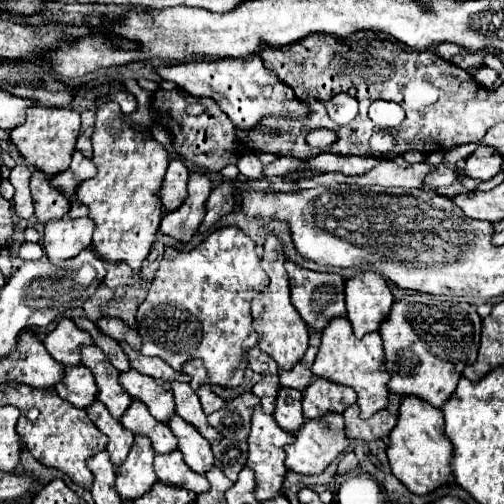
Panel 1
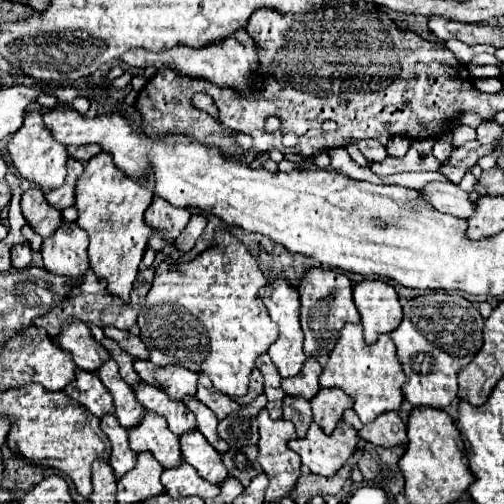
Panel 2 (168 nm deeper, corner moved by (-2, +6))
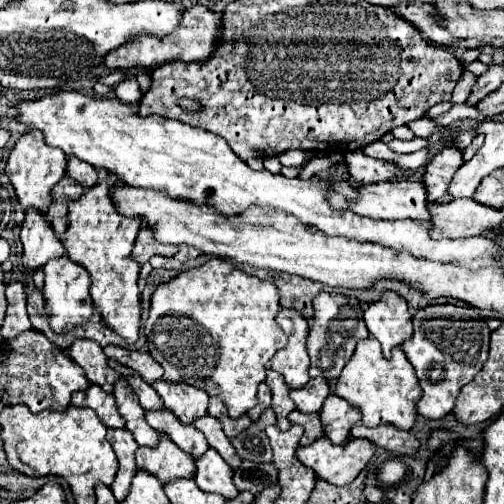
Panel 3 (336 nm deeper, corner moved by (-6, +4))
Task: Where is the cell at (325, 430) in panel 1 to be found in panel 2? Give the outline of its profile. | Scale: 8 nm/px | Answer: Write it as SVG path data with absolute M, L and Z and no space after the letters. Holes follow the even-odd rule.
M340 421L336 429L326 435L316 423L308 427L304 439L292 439L290 449L302 459L302 465L316 475L334 475L358 445L358 433L346 421Z

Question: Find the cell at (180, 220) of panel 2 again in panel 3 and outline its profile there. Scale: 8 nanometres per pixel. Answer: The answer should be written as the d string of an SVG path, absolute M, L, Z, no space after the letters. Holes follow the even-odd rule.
M142 227L142 231L138 233L136 237L136 245L132 249L132 259L136 259L136 263L144 265L150 261L150 257L154 255L162 255L162 257L172 257L178 253L178 247L172 247L172 245L164 245L164 243L158 243L154 237L152 237L152 231L148 231L148 227Z

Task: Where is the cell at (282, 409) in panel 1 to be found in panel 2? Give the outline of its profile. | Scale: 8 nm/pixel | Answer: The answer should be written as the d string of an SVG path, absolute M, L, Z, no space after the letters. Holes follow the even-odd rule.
M286 395L282 409L284 409L284 419L286 419L286 421L292 421L292 423L296 425L298 437L304 437L304 435L306 435L306 429L308 429L310 423L312 423L310 403L308 403L304 397Z

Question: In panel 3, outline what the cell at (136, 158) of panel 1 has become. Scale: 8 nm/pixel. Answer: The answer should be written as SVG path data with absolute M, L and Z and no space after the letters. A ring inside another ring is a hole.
M108 175L98 185L86 189L80 199L68 201L68 229L62 237L62 245L68 259L80 263L90 273L90 295L106 327L134 345L140 333L140 265L130 259L130 253L140 231L140 219L116 213L110 199L110 187L116 181L116 175Z

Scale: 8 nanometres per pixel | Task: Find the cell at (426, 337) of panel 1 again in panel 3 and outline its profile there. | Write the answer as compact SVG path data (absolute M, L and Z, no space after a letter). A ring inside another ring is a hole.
M428 319L414 323L414 335L402 345L408 361L414 365L422 387L418 413L426 419L442 419L454 405L460 389L482 369L488 359L490 329L482 319Z

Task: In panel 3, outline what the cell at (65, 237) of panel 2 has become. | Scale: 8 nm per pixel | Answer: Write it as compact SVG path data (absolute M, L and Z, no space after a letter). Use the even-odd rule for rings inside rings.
M60 257L60 259L48 261L48 265L44 267L44 275L46 275L46 283L44 283L42 293L44 293L46 315L50 319L52 331L66 333L68 329L74 329L74 327L88 323L94 313L88 271L84 267L80 267L78 263L72 263L68 257Z

